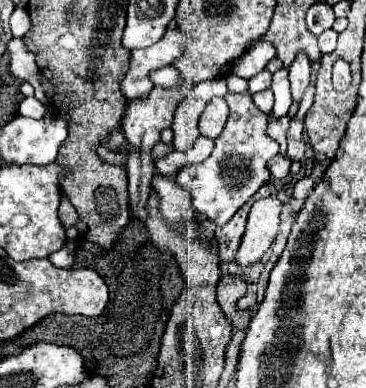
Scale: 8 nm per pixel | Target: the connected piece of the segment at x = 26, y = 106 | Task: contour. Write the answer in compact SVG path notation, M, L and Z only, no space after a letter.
M35 96L25 98L25 100L19 104L19 114L21 114L21 116L27 116L27 118L35 118L35 120L41 120L41 118L45 116L45 110L47 110L47 106L41 104Z

